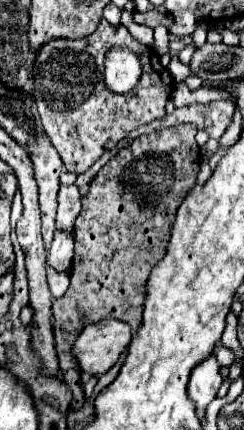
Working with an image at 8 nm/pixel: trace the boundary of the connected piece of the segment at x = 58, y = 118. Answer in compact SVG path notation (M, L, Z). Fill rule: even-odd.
M106 19L100 21L96 33L84 39L54 39L40 49L34 63L34 99L44 131L62 157L66 171L76 175L86 173L106 151L128 137L130 131L162 117L156 107L162 109L162 105L166 105L174 81L156 59L158 55L150 47L140 45L124 25L114 27ZM114 45L126 45L140 55L144 73L134 87L134 99L132 93L110 93L104 85L104 53Z

